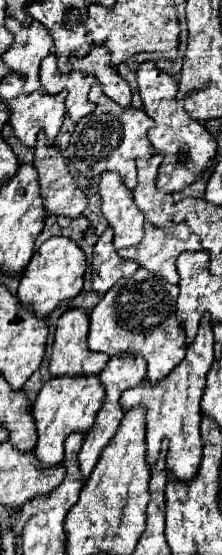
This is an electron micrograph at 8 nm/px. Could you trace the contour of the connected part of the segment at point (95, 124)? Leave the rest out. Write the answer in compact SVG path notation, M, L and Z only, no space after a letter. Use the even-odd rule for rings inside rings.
M97 104L97 108L91 114L87 114L85 118L81 118L77 122L69 148L65 150L69 166L73 166L77 172L85 174L87 178L113 170L123 178L127 188L135 188L135 182L137 182L135 160L151 158L155 152L147 138L147 130L153 124L155 122L151 122L151 118L147 116L145 110L139 110L133 106L119 108L117 104Z

